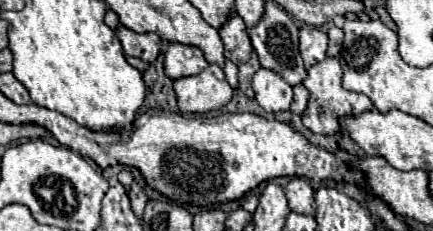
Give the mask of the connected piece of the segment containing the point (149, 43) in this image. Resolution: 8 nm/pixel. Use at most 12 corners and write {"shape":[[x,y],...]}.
{"shape":[[116,30],[126,56],[152,64],[162,48],[158,34]]}

